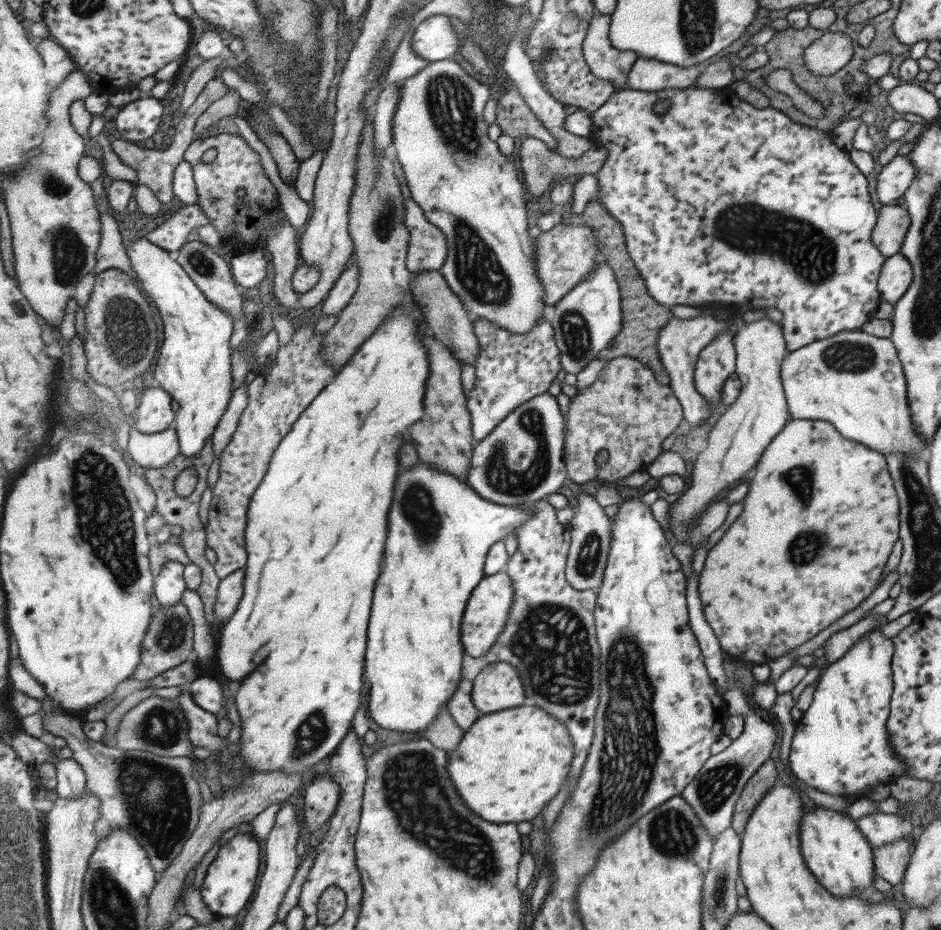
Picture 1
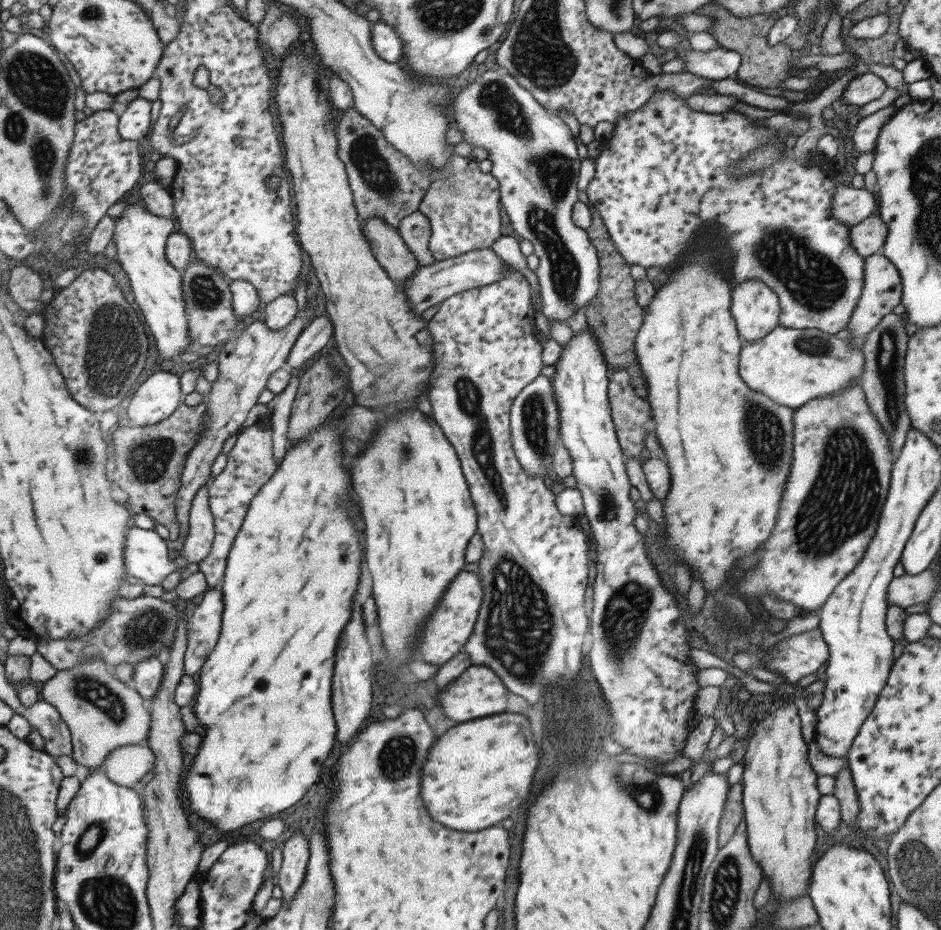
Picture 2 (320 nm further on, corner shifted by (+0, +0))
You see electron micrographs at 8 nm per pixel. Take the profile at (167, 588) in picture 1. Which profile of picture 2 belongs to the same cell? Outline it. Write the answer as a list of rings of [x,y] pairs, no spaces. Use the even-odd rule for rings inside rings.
[[[131,527],[125,549],[127,574],[137,577],[141,583],[162,586],[170,574],[179,570],[170,551],[155,529]]]

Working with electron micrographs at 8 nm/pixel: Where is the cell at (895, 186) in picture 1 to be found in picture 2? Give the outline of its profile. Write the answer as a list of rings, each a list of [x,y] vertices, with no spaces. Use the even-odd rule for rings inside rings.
[[[841,182],[834,188],[830,212],[839,224],[851,227],[876,214],[876,206],[874,191],[845,186]]]

